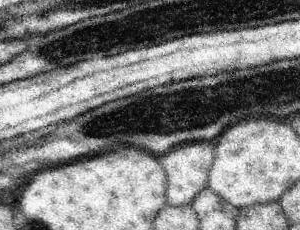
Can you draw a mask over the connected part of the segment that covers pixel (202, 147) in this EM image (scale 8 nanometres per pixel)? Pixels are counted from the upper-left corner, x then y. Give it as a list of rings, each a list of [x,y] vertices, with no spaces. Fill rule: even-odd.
[[[196,141],[173,147],[159,157],[166,171],[168,205],[191,205],[192,199],[208,185],[210,167],[215,159],[215,144]]]

